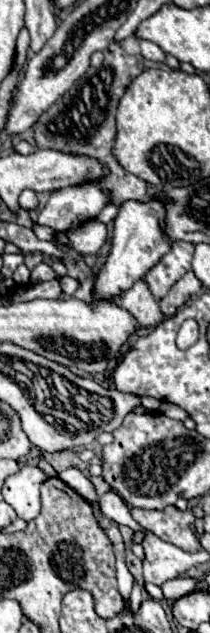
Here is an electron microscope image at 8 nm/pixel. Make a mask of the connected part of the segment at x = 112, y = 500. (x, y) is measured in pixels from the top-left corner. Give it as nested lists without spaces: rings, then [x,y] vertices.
[[[106,492],[98,502],[100,502],[102,512],[110,520],[114,520],[116,524],[124,524],[124,526],[130,527],[133,531],[145,532],[144,528],[134,522],[134,518],[130,516],[130,510],[128,510],[126,502],[116,492]]]

